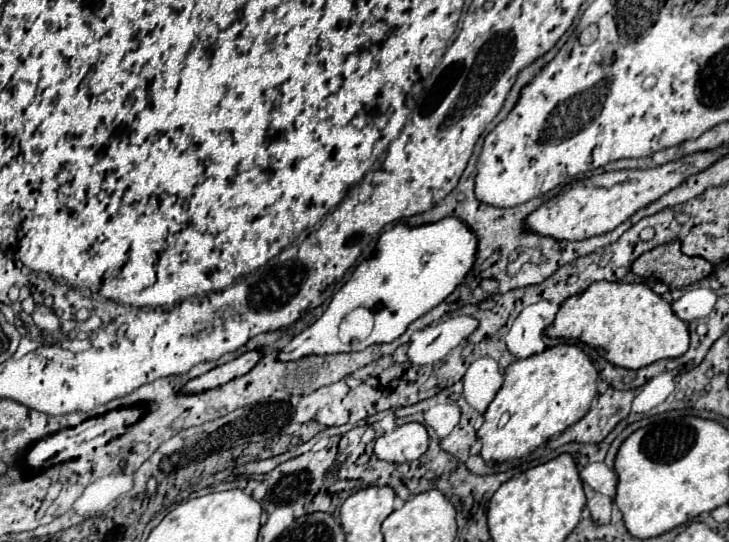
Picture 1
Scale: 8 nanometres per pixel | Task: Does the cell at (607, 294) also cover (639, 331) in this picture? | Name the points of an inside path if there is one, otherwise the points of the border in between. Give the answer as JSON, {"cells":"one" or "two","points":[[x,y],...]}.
{"cells":"one","points":[[623,309]]}

